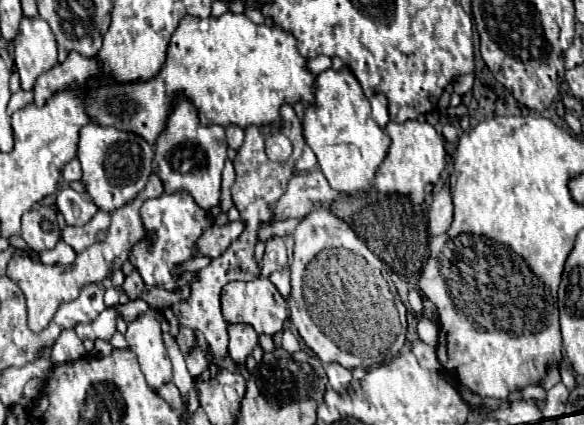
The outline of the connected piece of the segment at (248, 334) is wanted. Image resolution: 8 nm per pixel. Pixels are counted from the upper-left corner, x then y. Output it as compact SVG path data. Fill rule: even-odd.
M229 325L229 355L235 363L243 365L247 355L251 355L253 347L257 345L257 333L251 325Z

